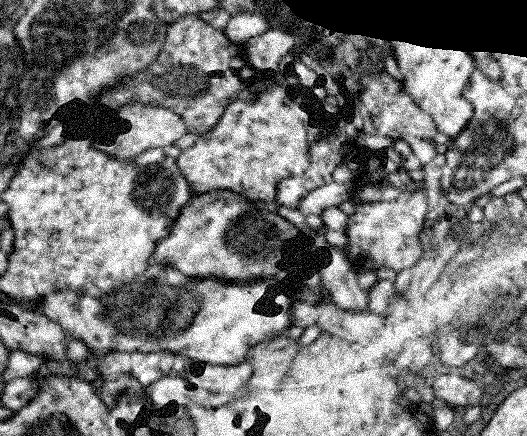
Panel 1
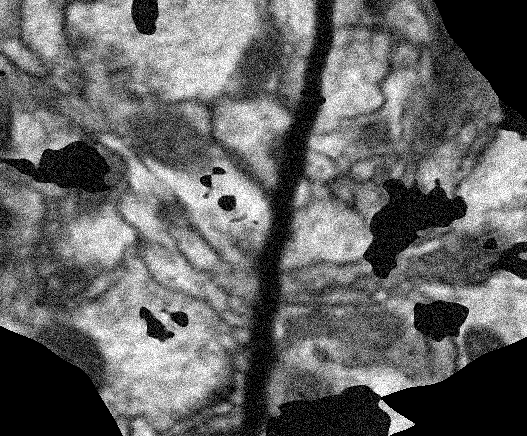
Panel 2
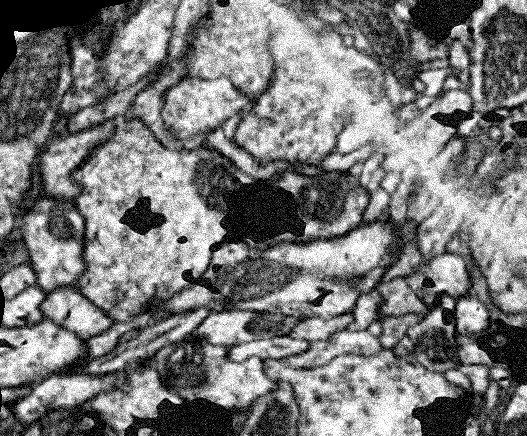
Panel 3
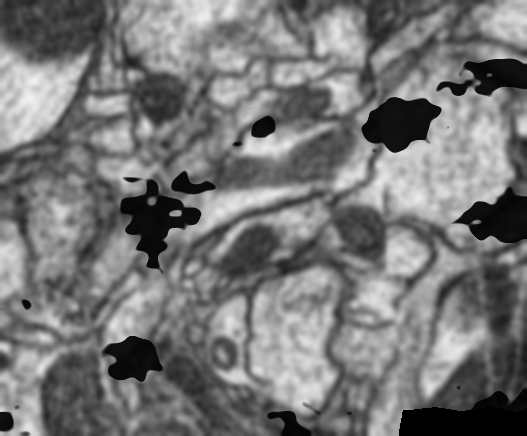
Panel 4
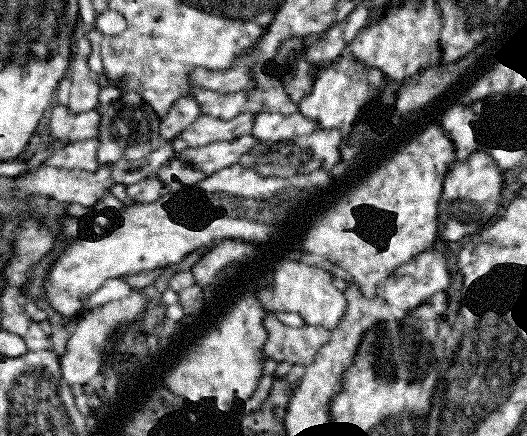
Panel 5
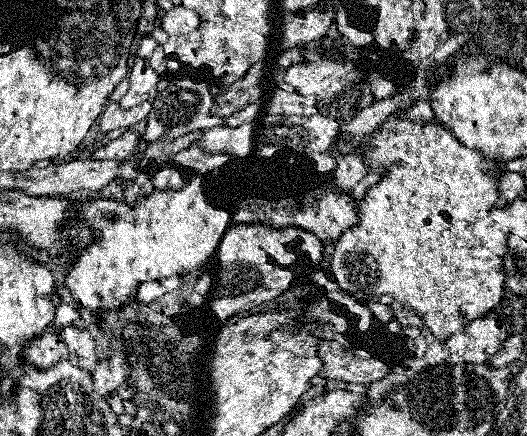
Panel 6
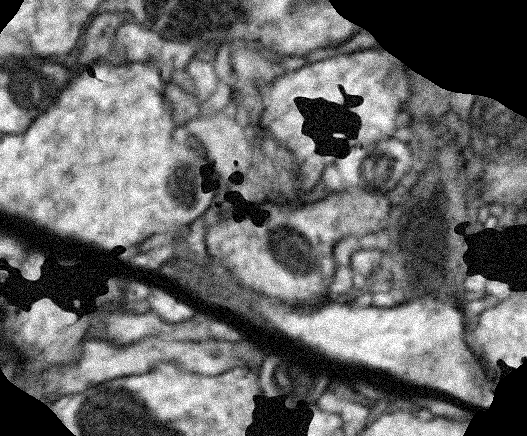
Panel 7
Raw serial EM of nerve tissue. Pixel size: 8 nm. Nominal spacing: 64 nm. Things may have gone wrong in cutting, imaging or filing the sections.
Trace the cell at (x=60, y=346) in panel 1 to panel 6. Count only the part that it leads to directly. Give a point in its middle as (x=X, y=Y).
(x=511, y=185)

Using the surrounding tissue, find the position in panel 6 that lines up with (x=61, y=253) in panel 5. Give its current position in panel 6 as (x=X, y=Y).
(x=101, y=247)

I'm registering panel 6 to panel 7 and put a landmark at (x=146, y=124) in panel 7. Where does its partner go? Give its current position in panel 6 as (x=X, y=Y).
(x=418, y=289)

